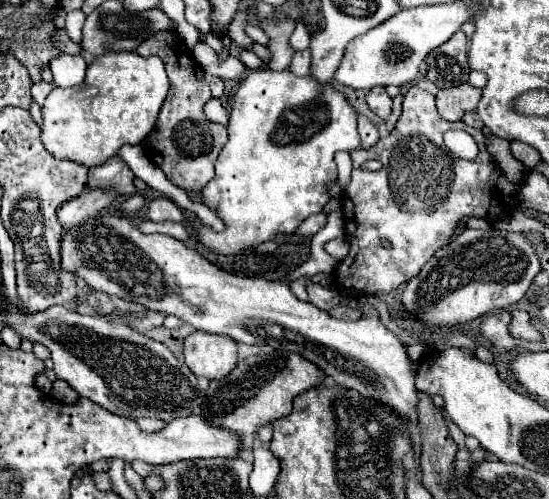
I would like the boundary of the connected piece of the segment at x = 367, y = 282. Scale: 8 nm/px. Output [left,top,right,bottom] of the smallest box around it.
[335,86,523,296]

